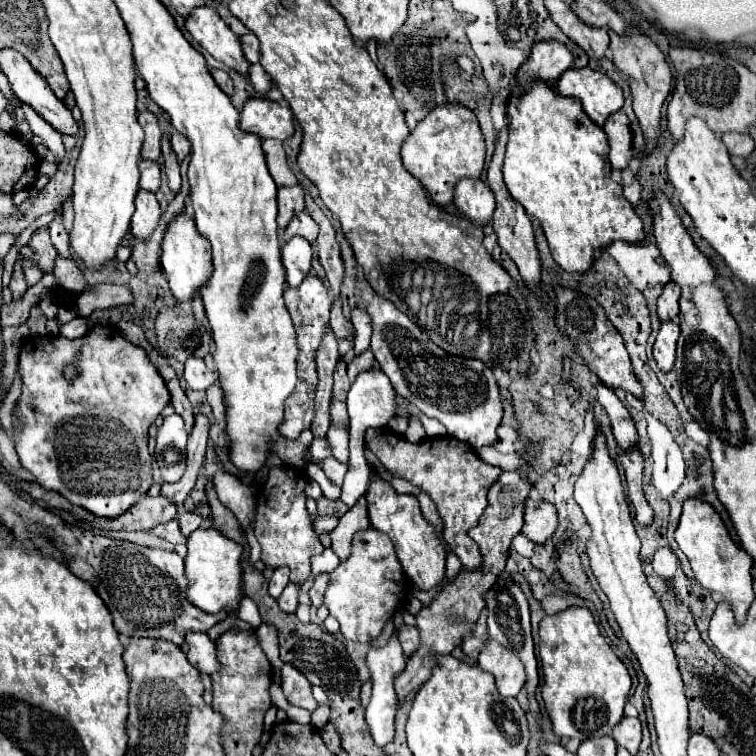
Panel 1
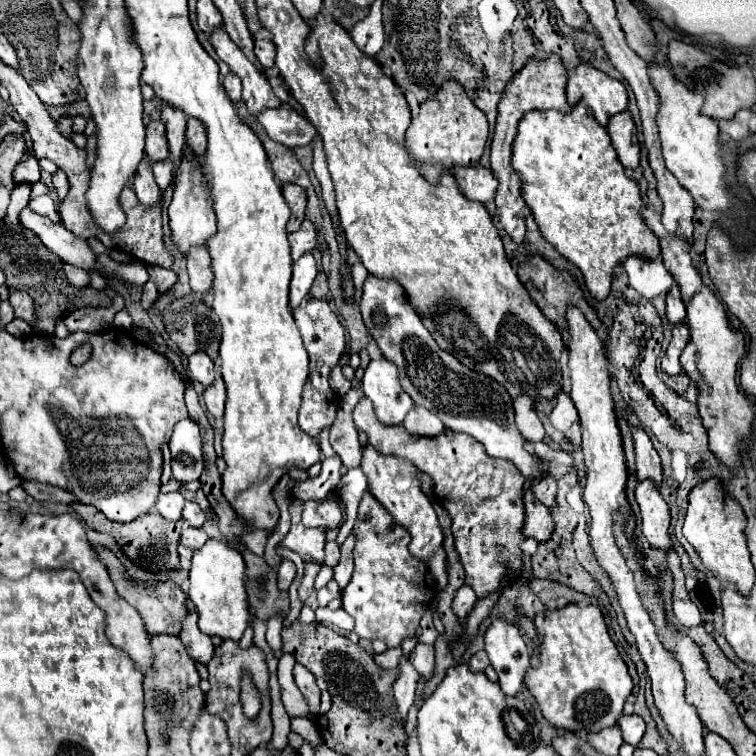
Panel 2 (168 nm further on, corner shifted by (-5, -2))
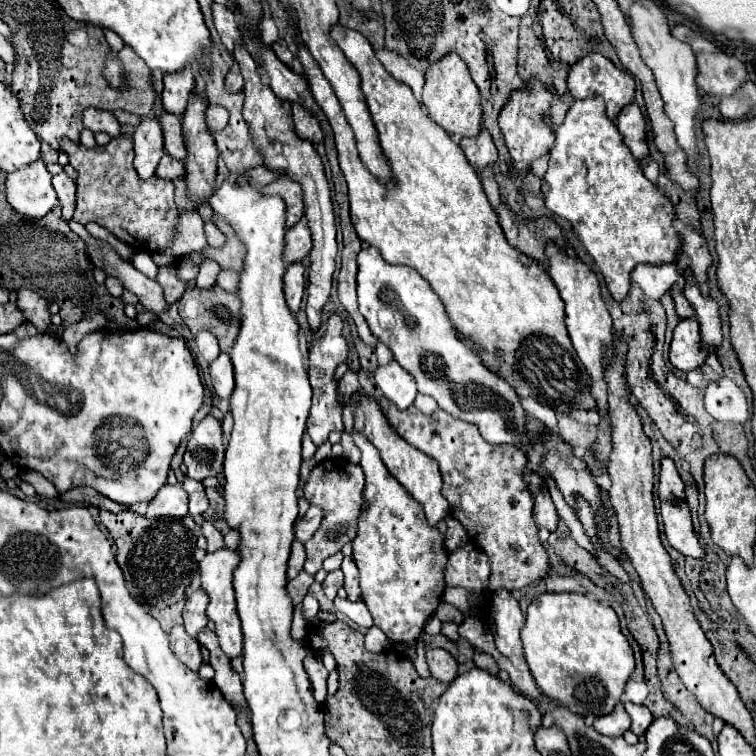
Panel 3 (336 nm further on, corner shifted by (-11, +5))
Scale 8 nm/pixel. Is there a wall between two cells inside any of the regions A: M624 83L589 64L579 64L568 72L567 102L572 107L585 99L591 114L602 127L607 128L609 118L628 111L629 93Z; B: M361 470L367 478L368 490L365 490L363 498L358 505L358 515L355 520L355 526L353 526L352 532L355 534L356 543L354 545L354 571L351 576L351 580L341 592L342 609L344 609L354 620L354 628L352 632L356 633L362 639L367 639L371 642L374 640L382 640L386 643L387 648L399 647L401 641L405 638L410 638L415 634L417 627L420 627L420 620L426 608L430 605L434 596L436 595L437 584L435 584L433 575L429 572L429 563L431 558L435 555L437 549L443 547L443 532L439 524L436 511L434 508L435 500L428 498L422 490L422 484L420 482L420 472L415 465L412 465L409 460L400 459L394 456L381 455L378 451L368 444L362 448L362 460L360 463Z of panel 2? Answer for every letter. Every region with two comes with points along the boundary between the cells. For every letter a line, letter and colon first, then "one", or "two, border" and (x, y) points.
A: one
B: two, border (367, 490), (408, 533), (410, 537), (407, 545), (408, 550), (426, 567)

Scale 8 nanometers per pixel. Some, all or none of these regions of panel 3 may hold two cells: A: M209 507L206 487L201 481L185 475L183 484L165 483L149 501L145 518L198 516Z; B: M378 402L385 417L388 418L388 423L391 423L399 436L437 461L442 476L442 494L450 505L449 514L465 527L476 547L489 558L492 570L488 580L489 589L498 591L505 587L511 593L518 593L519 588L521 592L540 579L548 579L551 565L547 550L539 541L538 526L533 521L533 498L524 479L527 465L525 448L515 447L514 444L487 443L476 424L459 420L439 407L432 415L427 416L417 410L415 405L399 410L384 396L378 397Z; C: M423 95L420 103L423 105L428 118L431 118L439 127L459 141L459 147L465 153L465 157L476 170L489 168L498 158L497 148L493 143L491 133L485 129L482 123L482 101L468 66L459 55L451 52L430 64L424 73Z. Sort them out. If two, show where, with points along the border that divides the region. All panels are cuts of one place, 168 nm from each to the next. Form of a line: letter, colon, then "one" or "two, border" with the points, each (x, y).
A: two, border (182, 484), (181, 487), (187, 494), (188, 514)
B: one
C: two, border (482, 126), (478, 134), (472, 138), (465, 136), (458, 140)

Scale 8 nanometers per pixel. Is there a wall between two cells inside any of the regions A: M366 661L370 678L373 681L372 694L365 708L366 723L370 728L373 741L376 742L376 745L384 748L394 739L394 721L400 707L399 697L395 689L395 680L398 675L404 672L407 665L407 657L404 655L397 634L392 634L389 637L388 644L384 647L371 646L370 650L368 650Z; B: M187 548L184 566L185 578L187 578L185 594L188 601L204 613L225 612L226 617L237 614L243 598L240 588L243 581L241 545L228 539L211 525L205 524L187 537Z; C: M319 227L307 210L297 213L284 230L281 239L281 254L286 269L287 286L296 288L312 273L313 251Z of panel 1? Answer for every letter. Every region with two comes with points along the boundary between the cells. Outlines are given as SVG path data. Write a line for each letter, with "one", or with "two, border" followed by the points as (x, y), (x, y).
A: one
B: one
C: two, border (282, 242), (294, 235), (298, 235), (311, 243)

